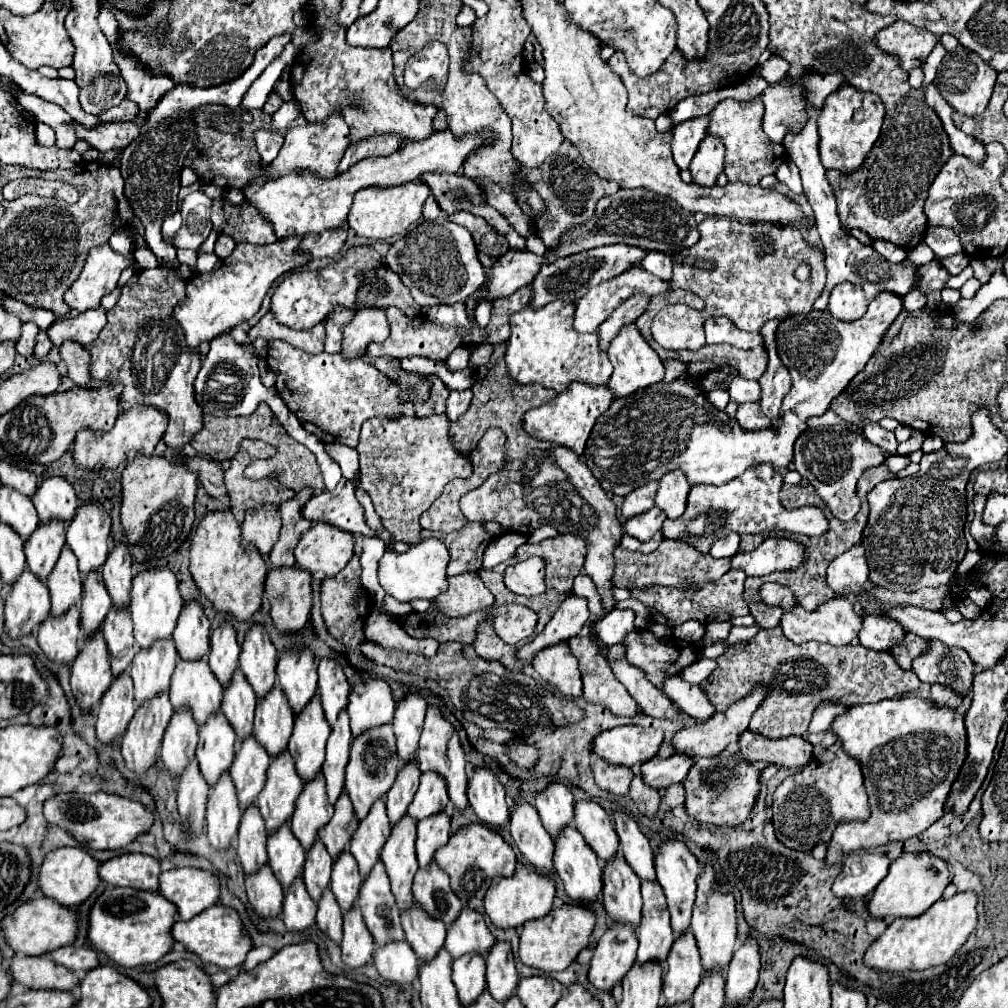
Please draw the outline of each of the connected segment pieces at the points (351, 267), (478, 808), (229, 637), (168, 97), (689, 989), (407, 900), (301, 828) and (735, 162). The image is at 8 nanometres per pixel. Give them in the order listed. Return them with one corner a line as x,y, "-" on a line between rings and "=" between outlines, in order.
357,246
357,248
349,248
347,254
339,262
329,264
321,270
293,272
275,288
275,292
271,296
271,314
283,326
289,326
289,328
295,328
295,330
313,328
315,324
325,320
327,312
335,304
353,306
357,288
361,284
357,274
361,270
375,270
379,266
381,266
381,256
375,250
371,250
369,246
=
475,768
469,780
467,798
485,826
499,830
509,822
511,806
507,802
505,788
493,772
485,768
=
223,624
221,628
213,630
207,662
223,688
227,688
233,680
233,672
239,666
239,652
241,652
241,646
237,644
235,630
229,624
=
289,34
271,38
255,54
251,68
247,68
247,72
243,72
243,76
239,76
239,80
231,80
227,84
219,84
219,86
211,86
211,88
191,88
185,84
175,86
149,112
147,120
141,126
139,138
135,138
121,152
119,170
121,170
123,180
125,180
125,196
129,198
131,210
135,212
135,216
141,220
141,224
145,228
145,242
153,250
153,254
157,256
159,266
165,266
165,268
179,266
177,256
175,256
175,248
169,246
167,242
163,242
163,238
161,238
161,224
169,214
173,214
177,210
179,176
183,170
183,160
189,154
189,150
195,146
195,126
197,126
195,112
207,104
223,104
229,110
237,110
237,106
241,104
241,98
245,96
245,92
249,90
253,80
257,80
259,74
283,52
283,48
289,40
291,40
=
691,932
679,936
667,958
667,974
663,976
663,1006
689,1002
701,982
701,960
=
405,816
391,830
391,836
381,852
381,862
385,864
391,880
391,892
399,904
399,910
409,910
415,904
411,896
411,880
419,868
415,858
415,828
415,820
=
319,774
315,780
305,784
297,800
295,814
291,818
291,830
295,838
301,842
301,846
305,848
305,852
309,852
311,846
315,844
319,830
329,824
331,812
333,806
329,804
325,794
325,780
=
723,100
711,110
711,120
707,132
711,136
721,138
725,144
725,174
729,182
743,182
755,186
763,176
775,174
779,164
787,158
787,152
781,144
773,144
767,134
763,132
763,102
737,102
737,100

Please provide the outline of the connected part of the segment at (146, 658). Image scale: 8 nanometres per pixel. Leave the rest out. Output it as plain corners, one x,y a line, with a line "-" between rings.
159,640
149,650
139,650
133,658
129,676
135,684
135,704
143,704
159,692
169,690
169,682
179,656
171,640

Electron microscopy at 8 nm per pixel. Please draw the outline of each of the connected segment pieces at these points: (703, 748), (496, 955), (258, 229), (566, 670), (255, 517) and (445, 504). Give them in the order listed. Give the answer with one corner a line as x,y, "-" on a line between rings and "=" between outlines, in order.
755,686
751,696
731,704
723,714
721,712
715,712
711,720
707,722
701,722
701,724
695,724
691,728
681,728
679,732
675,732
673,740
671,740
671,746
675,748
677,754
687,754
687,756
693,756
693,760
697,760
699,756
719,756
719,752
723,752
731,742
737,740
737,736
747,730
749,726
749,720
753,716
753,712
757,710
757,706
761,704
761,700
767,696
767,688
765,686
=
495,942
487,954
487,990
499,1000
507,1002
519,984
519,972
513,964
509,942
=
225,198
213,200
211,206
211,222
213,230
221,236
231,236
237,244
251,242
251,244
271,244
277,240
271,222
261,216
261,212
245,200
243,204
231,204
=
565,642
555,644
553,648
545,648
531,664
539,672
539,676
547,684
551,684
561,696
579,698
583,694
577,658
571,654
=
263,506
257,512
247,512
245,522
241,526
241,544
245,546
255,546
261,556
267,556
273,548
273,544
279,538
281,530
281,518
279,512
271,506
=
454,479
445,486
443,494
431,504
431,508
421,516
419,524
425,530
439,530
439,532
453,532
459,530
467,518
459,510
459,498
464,491
462,480

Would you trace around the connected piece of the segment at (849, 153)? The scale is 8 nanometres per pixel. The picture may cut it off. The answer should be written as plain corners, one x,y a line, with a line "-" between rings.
843,84
837,92
827,96
823,112
817,120
819,124
819,154
825,168
835,168
839,172
853,172
857,170
869,150
873,148
875,140
879,138
881,126
885,116
885,104
873,96
871,92
861,92
851,84

